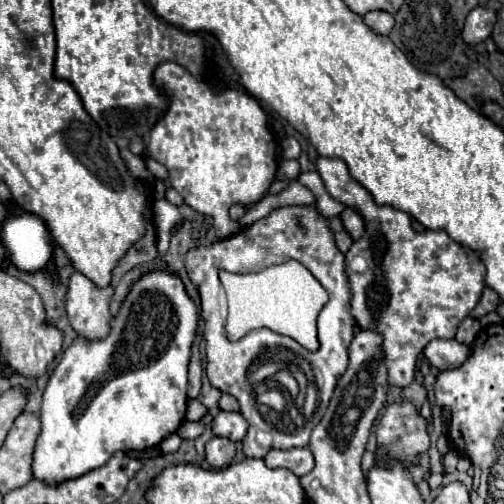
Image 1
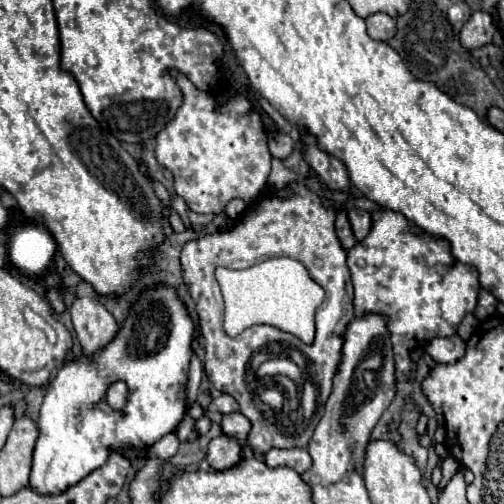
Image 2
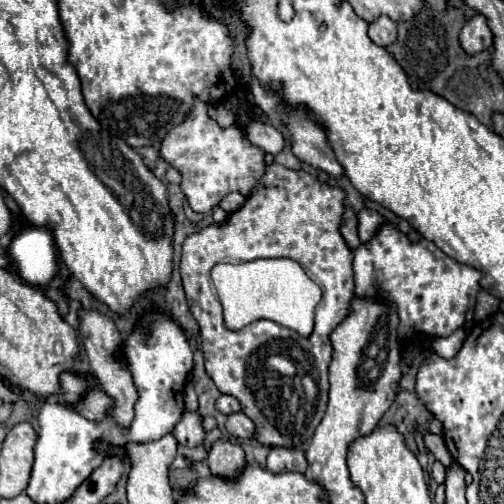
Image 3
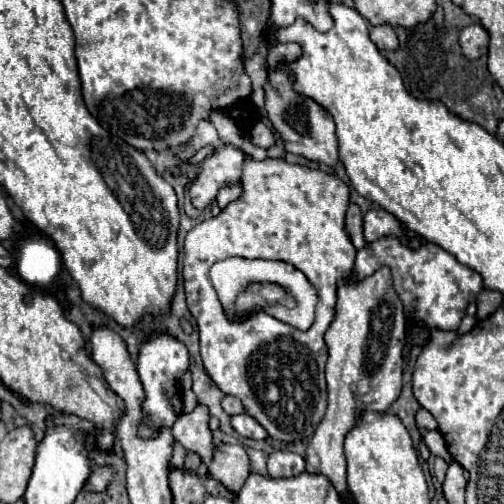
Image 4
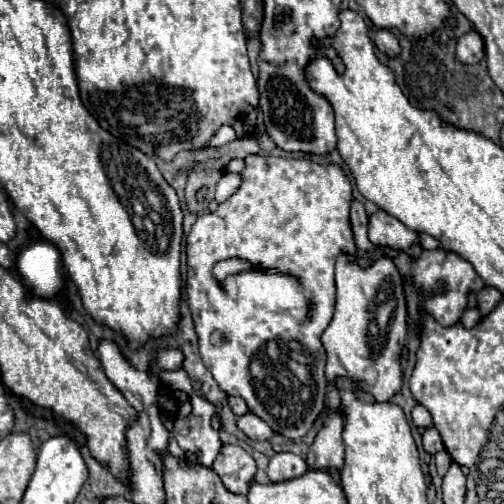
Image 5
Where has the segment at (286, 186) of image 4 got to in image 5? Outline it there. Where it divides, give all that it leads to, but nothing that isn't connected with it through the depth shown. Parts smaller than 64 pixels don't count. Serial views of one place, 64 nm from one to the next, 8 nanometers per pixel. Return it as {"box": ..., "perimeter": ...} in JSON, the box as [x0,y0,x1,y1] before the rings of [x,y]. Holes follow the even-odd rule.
{"box":[186,156,356,440],"perimeter":[[[246,156],[244,158],[244,170],[242,170],[242,186],[238,188],[238,192],[228,198],[226,202],[222,202],[218,206],[216,212],[204,214],[196,220],[196,224],[192,226],[188,238],[186,238],[186,262],[188,262],[188,274],[186,274],[186,294],[188,294],[188,306],[196,324],[196,334],[200,340],[200,356],[202,362],[206,364],[206,368],[212,372],[214,380],[218,382],[218,386],[228,394],[228,396],[240,396],[244,398],[248,412],[256,414],[258,418],[262,418],[276,434],[282,434],[284,438],[290,440],[298,440],[302,436],[308,434],[308,430],[316,424],[318,416],[326,410],[326,376],[324,376],[324,364],[326,364],[326,356],[324,356],[324,346],[320,342],[322,332],[328,328],[330,320],[332,320],[332,312],[334,312],[334,302],[336,302],[336,286],[334,286],[334,264],[336,258],[340,254],[348,254],[348,256],[356,256],[356,244],[354,244],[354,236],[352,236],[352,228],[350,228],[350,202],[352,202],[352,184],[346,178],[346,174],[342,172],[340,166],[334,164],[314,164],[310,160],[304,158],[276,158],[276,156]],[[226,258],[244,258],[248,262],[260,264],[260,270],[252,270],[252,272],[242,272],[240,276],[232,276],[232,282],[226,284],[226,290],[222,290],[216,280],[212,280],[212,266],[220,260]],[[232,284],[238,292],[238,300],[232,300]],[[312,308],[312,318],[304,320],[304,312]]]}

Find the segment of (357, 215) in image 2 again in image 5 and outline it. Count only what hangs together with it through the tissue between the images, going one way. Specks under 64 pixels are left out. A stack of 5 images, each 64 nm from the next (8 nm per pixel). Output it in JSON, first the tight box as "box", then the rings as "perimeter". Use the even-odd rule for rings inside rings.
{"box":[368,210,418,250],"perimeter":[[[378,210],[368,218],[368,240],[372,244],[408,250],[412,244],[418,242],[418,234],[400,224],[400,220],[396,220],[388,212]]]}

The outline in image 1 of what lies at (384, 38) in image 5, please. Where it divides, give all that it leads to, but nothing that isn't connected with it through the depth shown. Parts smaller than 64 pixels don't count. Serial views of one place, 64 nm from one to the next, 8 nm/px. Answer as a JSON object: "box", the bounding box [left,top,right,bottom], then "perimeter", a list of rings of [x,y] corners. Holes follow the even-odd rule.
{"box":[364,10,394,34],"perimeter":[[[372,10],[372,12],[366,12],[364,16],[364,22],[374,30],[374,32],[380,32],[380,34],[390,34],[392,30],[392,24],[394,24],[394,16],[388,14],[388,12],[382,12],[382,10]]]}

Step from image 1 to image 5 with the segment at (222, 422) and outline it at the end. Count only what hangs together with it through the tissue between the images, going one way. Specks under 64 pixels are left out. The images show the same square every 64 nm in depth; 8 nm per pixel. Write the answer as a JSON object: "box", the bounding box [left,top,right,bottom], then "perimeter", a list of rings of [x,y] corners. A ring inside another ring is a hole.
{"box":[236,414,274,440],"perimeter":[[[244,414],[238,416],[236,426],[250,438],[250,440],[270,440],[274,436],[272,428],[268,428],[268,424],[264,424],[264,420],[260,420],[256,414]]]}

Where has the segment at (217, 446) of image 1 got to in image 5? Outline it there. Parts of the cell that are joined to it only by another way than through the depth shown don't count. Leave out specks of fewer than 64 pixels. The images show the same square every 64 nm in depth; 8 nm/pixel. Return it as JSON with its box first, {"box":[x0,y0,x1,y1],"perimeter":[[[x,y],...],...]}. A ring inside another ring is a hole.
{"box":[212,444,256,494],"perimeter":[[[226,444],[220,448],[212,470],[220,476],[226,490],[234,494],[244,494],[248,492],[248,484],[256,474],[256,462],[242,446]]]}

